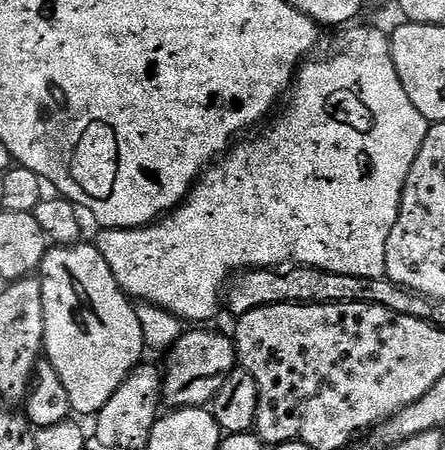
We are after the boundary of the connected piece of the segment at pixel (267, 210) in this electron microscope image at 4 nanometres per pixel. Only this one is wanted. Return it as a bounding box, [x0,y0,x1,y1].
[97,25,429,324]

